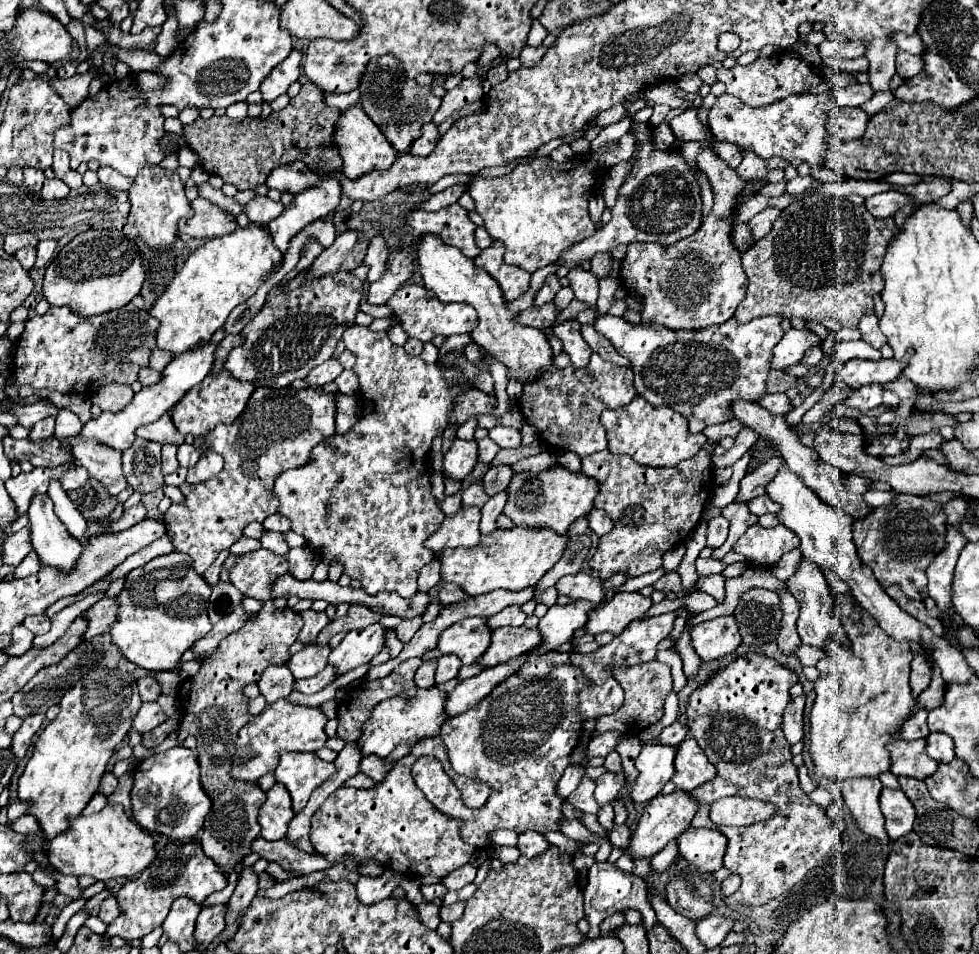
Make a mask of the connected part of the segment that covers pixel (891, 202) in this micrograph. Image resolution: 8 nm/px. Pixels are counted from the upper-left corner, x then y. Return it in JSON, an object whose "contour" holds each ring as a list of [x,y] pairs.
{"contour":[[[887,191],[887,193],[867,197],[863,205],[877,219],[885,219],[885,217],[893,217],[893,213],[897,213],[897,209],[901,209],[907,201],[911,201],[909,195],[899,191]]]}

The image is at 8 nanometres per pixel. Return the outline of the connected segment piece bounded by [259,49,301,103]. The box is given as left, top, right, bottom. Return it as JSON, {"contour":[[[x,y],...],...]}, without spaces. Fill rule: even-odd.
{"contour":[[[293,49],[293,51],[289,53],[289,57],[287,57],[283,63],[279,63],[279,65],[263,79],[263,83],[261,83],[261,87],[259,87],[259,91],[261,91],[261,95],[263,95],[263,101],[265,101],[265,103],[271,103],[271,101],[277,99],[279,95],[283,95],[283,93],[287,91],[287,87],[297,81],[299,73],[301,73],[301,51]]]}

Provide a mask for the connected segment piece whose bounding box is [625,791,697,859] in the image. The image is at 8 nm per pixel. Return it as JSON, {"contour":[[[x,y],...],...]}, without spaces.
{"contour":[[[673,791],[669,795],[657,795],[655,799],[651,799],[645,805],[645,811],[643,811],[641,819],[637,821],[637,829],[633,831],[631,843],[629,843],[625,853],[629,857],[645,857],[645,859],[653,857],[671,839],[677,839],[685,829],[689,829],[689,823],[691,823],[695,813],[697,813],[697,801],[685,791]]]}

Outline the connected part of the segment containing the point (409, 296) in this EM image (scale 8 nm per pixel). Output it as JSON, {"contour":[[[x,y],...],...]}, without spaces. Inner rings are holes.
{"contour":[[[409,283],[405,287],[401,287],[387,303],[395,315],[399,315],[399,323],[403,327],[403,331],[413,337],[419,339],[423,343],[431,341],[435,335],[443,335],[443,337],[451,337],[451,335],[459,335],[459,333],[471,333],[473,331],[473,323],[477,323],[477,313],[473,311],[473,307],[469,307],[467,303],[441,303],[439,299],[427,299],[425,289],[421,285]]]}

